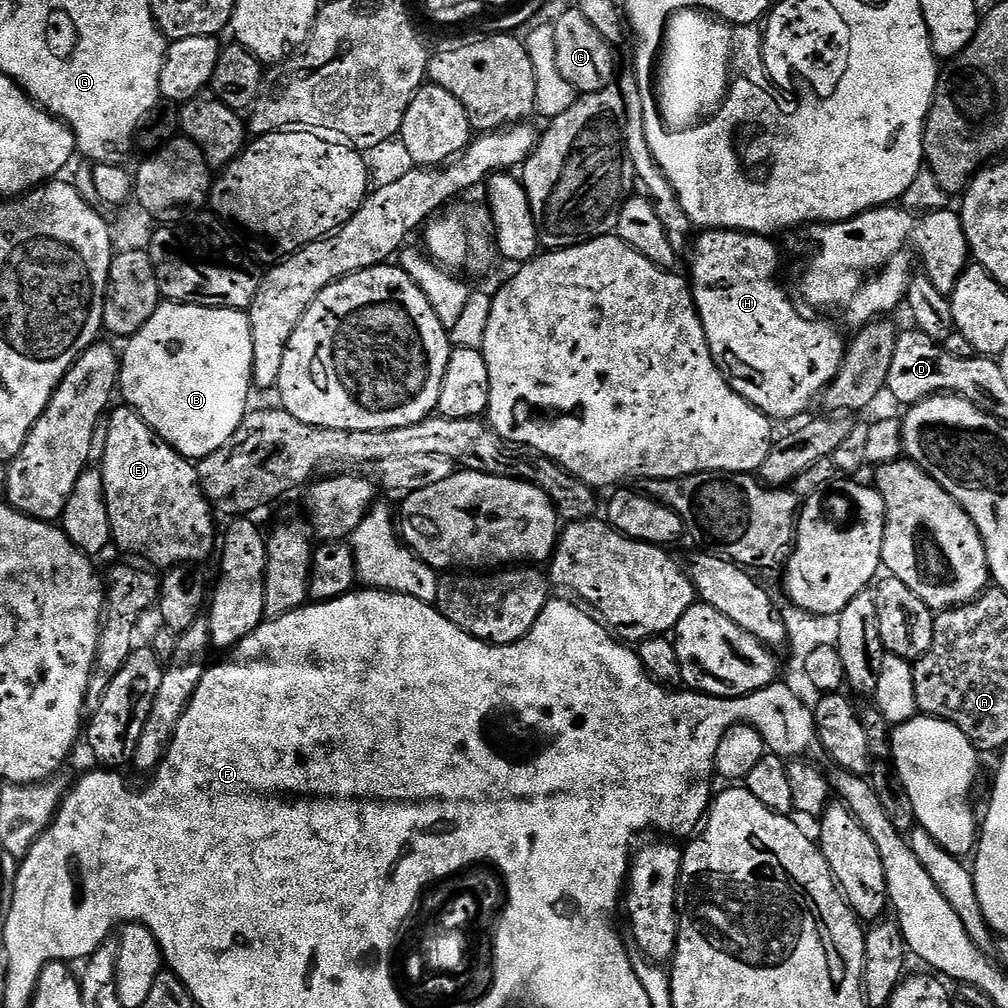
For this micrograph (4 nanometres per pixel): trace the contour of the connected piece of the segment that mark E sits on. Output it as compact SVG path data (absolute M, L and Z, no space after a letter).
M119 407L107 413L106 454L98 465L110 518L111 543L124 552L145 556L149 565L160 570L199 565L199 560L217 551L218 528L216 532L217 517L204 495L197 465L179 456L135 410Z

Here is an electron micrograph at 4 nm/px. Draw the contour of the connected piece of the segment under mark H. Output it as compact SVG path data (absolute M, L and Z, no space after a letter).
M713 228L699 233L700 237L695 237L691 245L692 252L692 276L690 283L692 285L692 297L696 303L696 309L700 315L700 321L706 334L706 342L710 346L710 354L714 358L716 365L720 367L720 372L726 377L732 389L738 393L743 400L748 400L758 411L773 421L792 420L795 416L800 416L812 404L812 399L819 397L824 389L832 383L832 380L838 374L838 370L844 361L846 351L846 340L840 337L840 332L832 324L827 324L824 320L807 320L798 309L792 305L792 300L786 293L780 289L780 284L772 280L776 276L776 271L780 268L780 252L771 244L769 237L755 232L737 232L735 228Z

